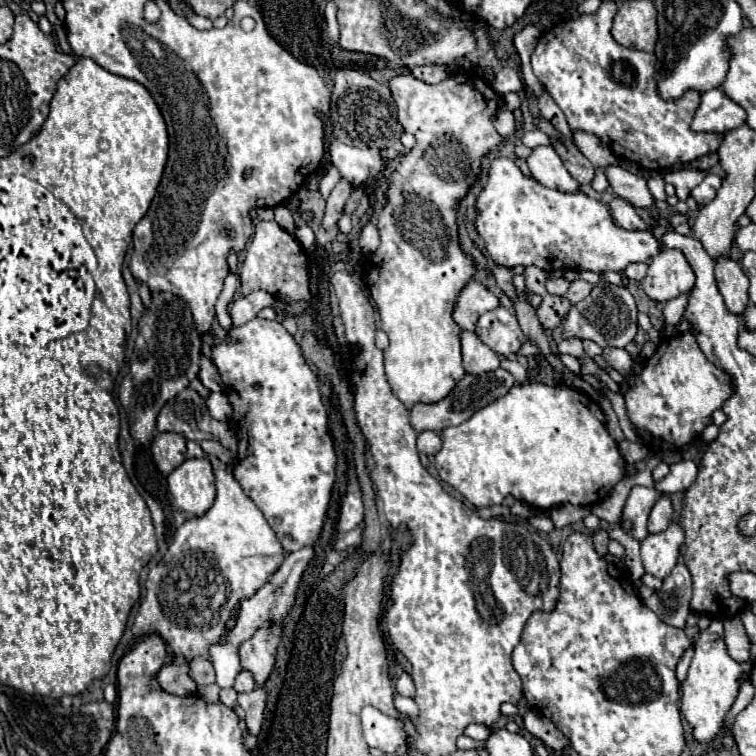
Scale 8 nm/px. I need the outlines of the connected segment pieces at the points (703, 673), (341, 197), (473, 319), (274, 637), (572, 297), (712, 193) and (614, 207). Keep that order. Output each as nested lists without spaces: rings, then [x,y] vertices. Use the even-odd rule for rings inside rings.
[[[712,620],[708,630],[700,632],[694,642],[694,658],[688,670],[686,680],[680,684],[682,698],[680,698],[680,712],[686,722],[692,726],[692,736],[702,744],[710,746],[720,730],[724,728],[724,716],[728,714],[732,702],[738,696],[738,686],[742,678],[748,678],[752,672],[752,662],[736,662],[726,652],[724,644],[724,626],[720,620]]]
[[[340,178],[338,184],[332,188],[330,196],[326,198],[326,216],[324,216],[324,228],[332,228],[340,216],[342,216],[342,208],[346,204],[346,200],[350,198],[350,192],[354,190],[354,184],[350,180]]]
[[[472,280],[460,294],[454,310],[454,320],[468,332],[474,332],[478,318],[484,312],[498,308],[500,302],[494,292],[490,292],[482,282]]]
[[[272,624],[270,630],[258,630],[248,642],[238,646],[242,670],[252,672],[256,686],[262,686],[272,672],[276,646],[280,642],[280,626]]]
[[[574,280],[574,282],[572,282],[572,286],[570,286],[570,290],[568,290],[568,294],[566,294],[566,298],[570,300],[570,304],[576,304],[576,302],[584,300],[584,298],[590,294],[590,290],[592,290],[592,288],[594,288],[594,286],[592,286],[590,282]]]
[[[708,174],[708,176],[690,192],[690,196],[692,196],[700,206],[704,206],[704,204],[712,202],[712,198],[716,198],[716,190],[718,190],[718,188],[720,188],[720,176]]]
[[[614,198],[612,204],[610,204],[610,212],[612,212],[612,218],[616,220],[618,226],[622,226],[624,230],[646,230],[646,222],[638,216],[636,208],[622,200],[622,198]]]

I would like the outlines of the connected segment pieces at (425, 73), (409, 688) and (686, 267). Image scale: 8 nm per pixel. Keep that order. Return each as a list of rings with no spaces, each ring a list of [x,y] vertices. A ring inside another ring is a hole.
[[[426,64],[426,66],[416,66],[412,68],[412,74],[420,80],[426,80],[428,84],[438,84],[448,76],[448,68],[446,66],[438,66],[438,64]]]
[[[402,672],[402,676],[398,678],[398,682],[396,682],[396,692],[398,694],[402,694],[402,696],[408,696],[408,698],[414,698],[414,682],[412,682],[412,678],[410,678],[410,674],[408,672]]]
[[[664,248],[650,260],[648,274],[644,278],[644,292],[656,302],[668,302],[696,284],[696,276],[686,256],[680,250]]]

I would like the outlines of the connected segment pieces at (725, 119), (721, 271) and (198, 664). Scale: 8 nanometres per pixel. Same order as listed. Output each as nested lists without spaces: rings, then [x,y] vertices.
[[[712,88],[702,94],[700,108],[692,120],[692,130],[696,132],[716,132],[726,134],[736,126],[746,122],[746,110],[728,98],[720,88]]]
[[[720,256],[714,266],[718,290],[724,296],[728,310],[740,314],[744,310],[744,302],[748,302],[748,276],[744,274],[740,262],[732,260],[730,256]]]
[[[194,658],[190,662],[190,672],[188,676],[196,682],[196,686],[206,686],[206,684],[214,684],[216,680],[216,674],[214,674],[214,668],[208,660],[204,658]]]

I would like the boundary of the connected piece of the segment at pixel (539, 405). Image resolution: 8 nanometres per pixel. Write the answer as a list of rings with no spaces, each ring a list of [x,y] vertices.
[[[516,384],[504,398],[488,404],[470,420],[446,428],[442,438],[444,444],[436,454],[436,470],[444,482],[454,486],[474,506],[500,504],[510,494],[540,510],[564,502],[590,506],[604,500],[624,478],[624,460],[616,440],[608,434],[602,408],[586,394],[566,386]]]

